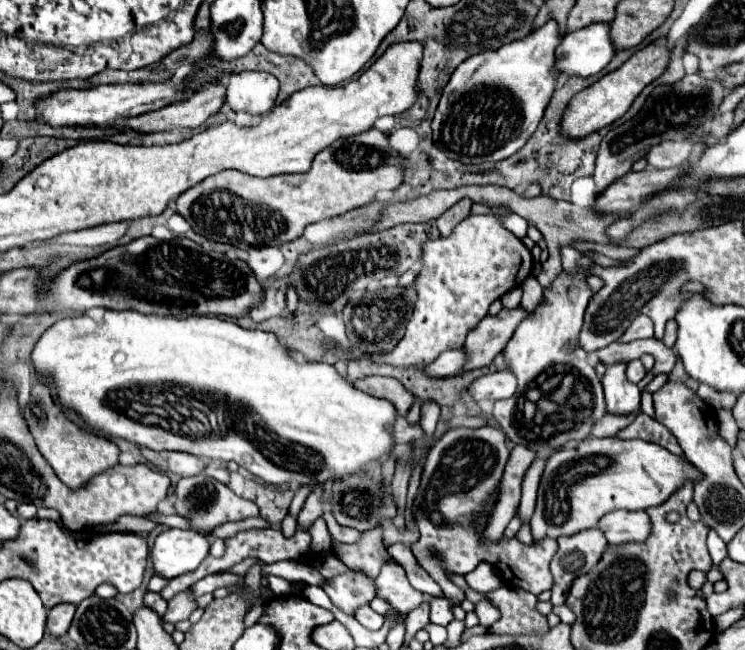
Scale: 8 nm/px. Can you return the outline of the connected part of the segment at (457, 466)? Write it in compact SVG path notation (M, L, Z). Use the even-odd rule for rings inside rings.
M458 427L444 433L430 447L424 463L420 493L414 499L412 511L420 529L420 539L412 545L412 553L418 563L430 573L430 577L440 585L446 599L454 605L466 599L462 591L454 591L454 583L448 579L450 573L466 575L476 569L478 563L486 561L494 565L508 587L520 587L534 595L552 587L550 575L550 559L554 557L558 545L556 539L534 541L532 545L524 545L516 537L502 537L498 543L482 543L484 531L476 529L476 521L484 509L494 509L498 501L498 485L504 475L504 467L510 459L510 449L506 445L506 435L494 427L482 429L466 429ZM426 485L428 485L428 509L426 509ZM428 551L436 551L438 555L428 555Z

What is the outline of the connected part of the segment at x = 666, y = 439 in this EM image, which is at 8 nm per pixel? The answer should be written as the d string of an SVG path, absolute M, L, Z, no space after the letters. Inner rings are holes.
M638 413L636 419L634 419L634 423L628 425L626 429L618 431L616 437L620 437L620 439L652 441L652 443L658 443L660 447L668 449L670 453L674 453L674 455L678 455L678 457L684 457L684 453L682 453L678 441L674 439L674 435L670 435L670 431L668 431L664 425L660 425L658 421L650 419L650 417L644 415L644 413Z

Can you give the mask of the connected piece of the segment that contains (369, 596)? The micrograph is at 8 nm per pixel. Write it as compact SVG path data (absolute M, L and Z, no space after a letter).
M354 569L324 581L322 589L328 593L336 607L350 615L356 611L356 607L366 605L376 597L376 583Z

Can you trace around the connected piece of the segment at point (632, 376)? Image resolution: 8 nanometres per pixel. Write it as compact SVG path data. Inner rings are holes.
M634 359L634 361L630 361L630 363L628 363L628 371L626 371L626 375L628 375L628 379L630 379L632 383L638 383L638 381L642 381L642 379L646 377L646 369L644 369L642 361L640 361L640 359Z

